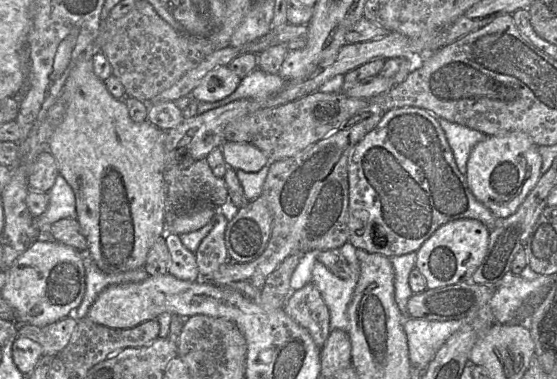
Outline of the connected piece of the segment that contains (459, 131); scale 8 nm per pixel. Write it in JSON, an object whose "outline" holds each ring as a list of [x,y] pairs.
{"outline":[[[437,119],[445,132],[459,171],[466,176],[467,161],[472,148],[488,136],[480,131],[450,122],[446,119]]]}

